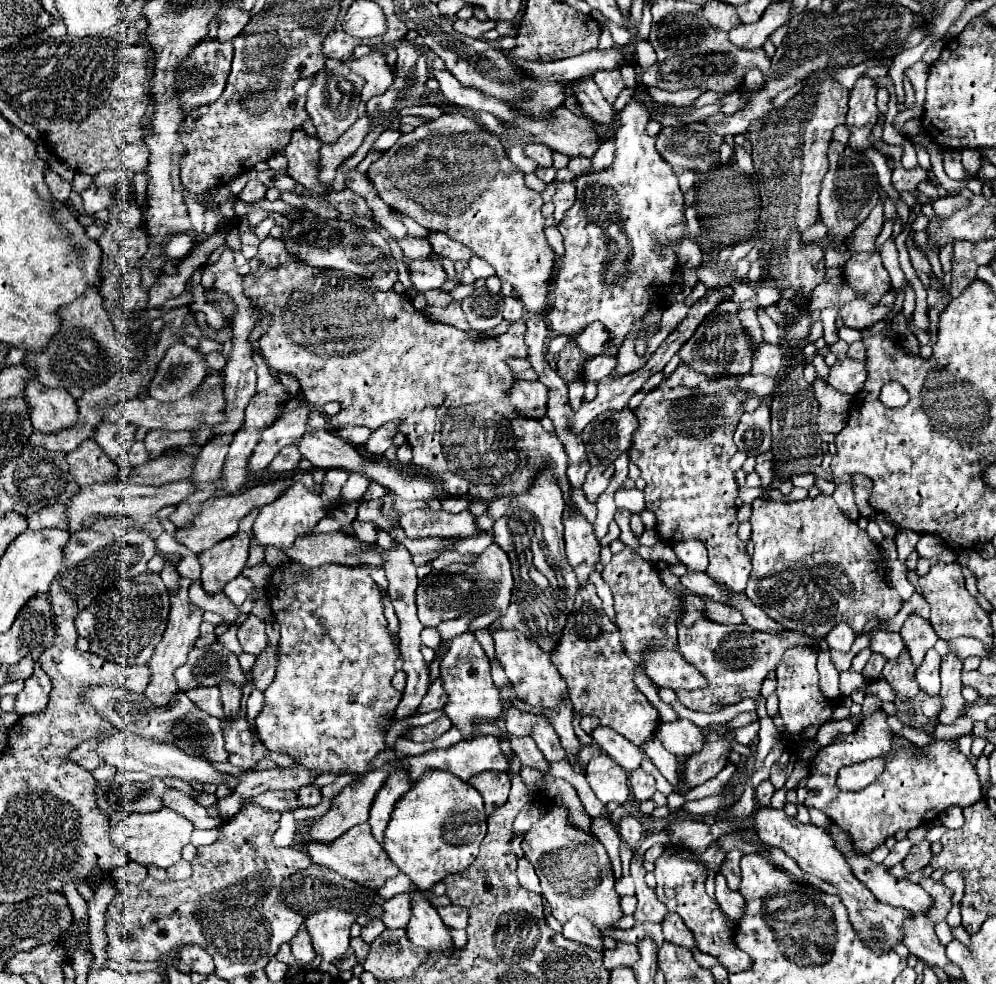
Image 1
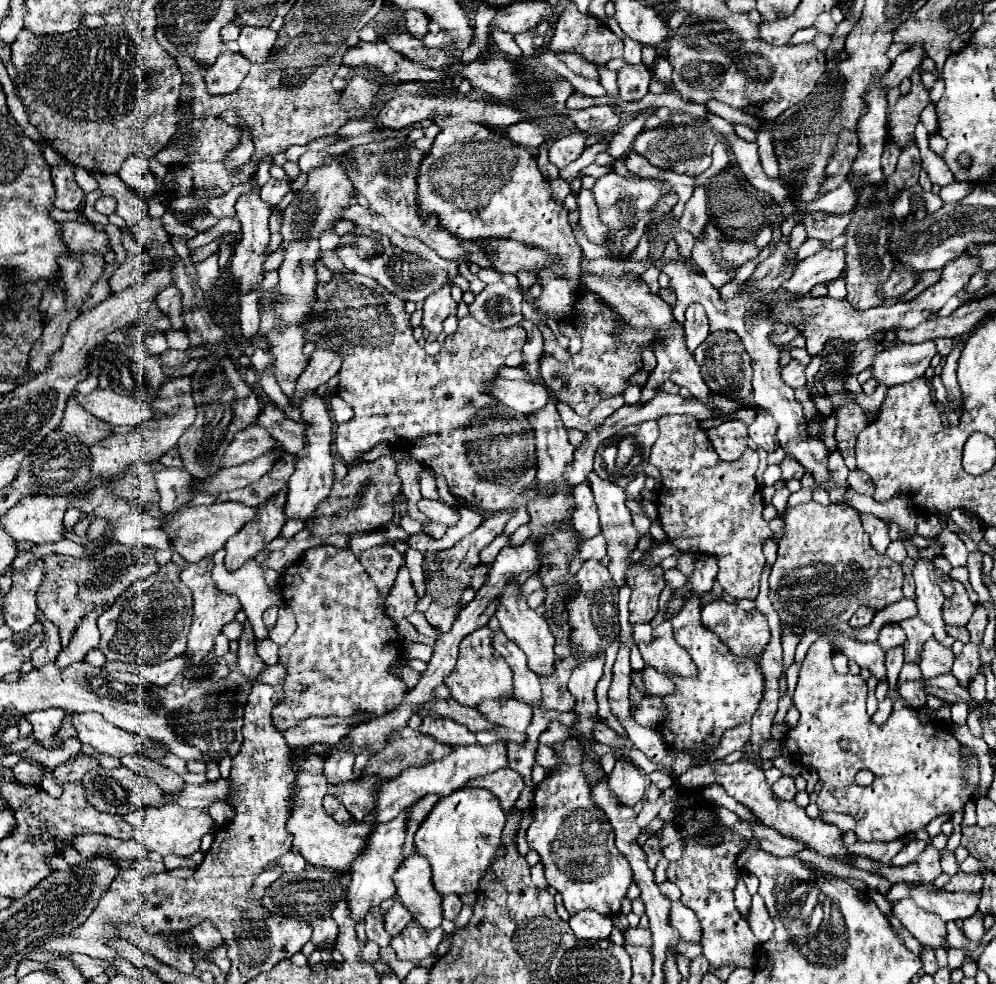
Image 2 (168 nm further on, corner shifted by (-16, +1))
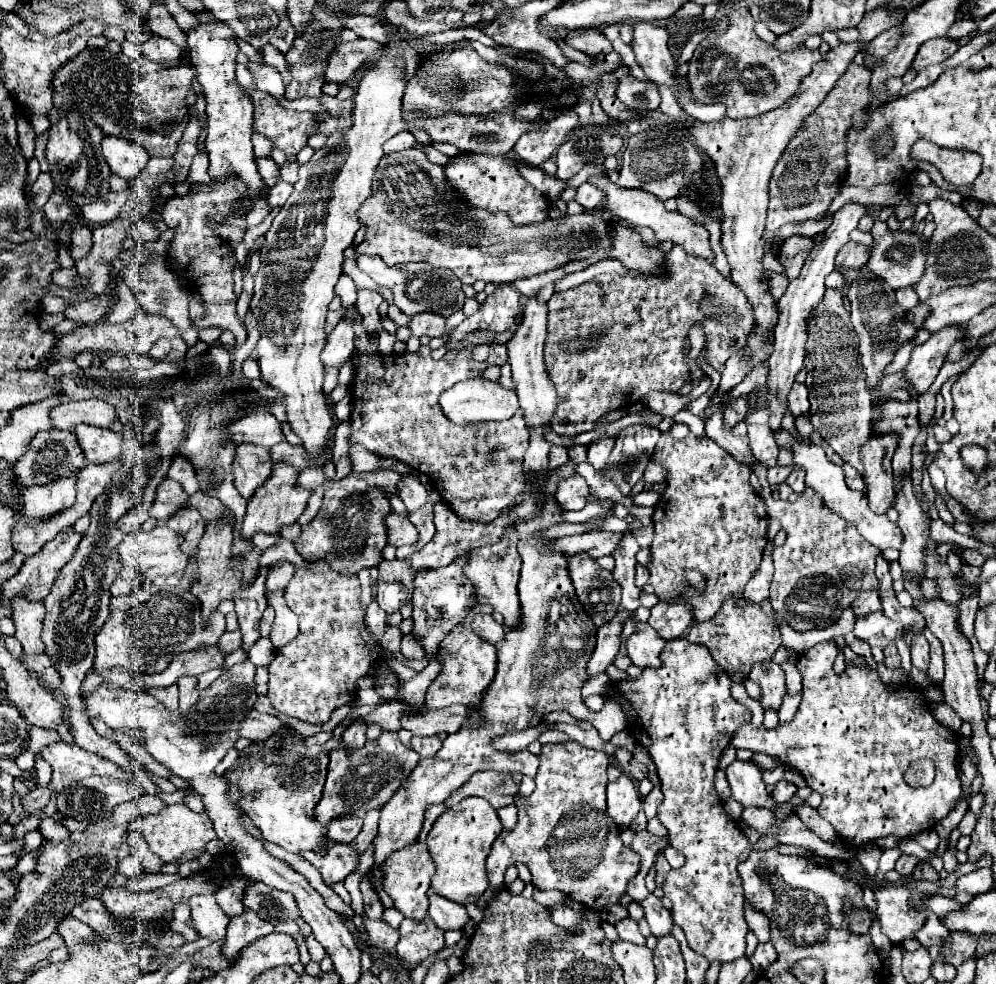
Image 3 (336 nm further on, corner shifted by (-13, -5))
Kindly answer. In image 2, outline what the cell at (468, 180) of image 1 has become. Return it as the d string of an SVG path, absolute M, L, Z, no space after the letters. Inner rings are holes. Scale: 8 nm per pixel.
M482 124L452 126L440 132L442 146L432 146L416 174L420 212L438 216L440 226L462 238L508 238L544 250L552 260L530 270L542 286L536 308L560 322L576 310L582 252L568 224L568 210L550 196L550 180L540 174L534 154Z

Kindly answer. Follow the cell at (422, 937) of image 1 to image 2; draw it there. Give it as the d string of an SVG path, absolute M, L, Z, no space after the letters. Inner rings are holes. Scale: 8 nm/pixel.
M412 854L394 874L398 900L410 910L414 920L424 930L434 930L442 924L442 896L432 886L432 870L424 856Z

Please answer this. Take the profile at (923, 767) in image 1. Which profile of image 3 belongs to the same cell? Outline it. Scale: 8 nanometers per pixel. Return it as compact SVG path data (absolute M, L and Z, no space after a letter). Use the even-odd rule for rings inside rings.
M821 642L803 652L797 660L797 670L803 676L803 702L793 720L771 730L747 722L733 734L731 744L735 748L747 748L773 756L783 764L799 770L805 776L807 786L813 792L819 792L823 798L821 806L817 808L821 818L825 818L851 848L867 846L869 842L885 836L913 838L915 834L943 820L955 808L961 796L961 782L957 772L957 732L941 726L933 718L931 706L919 686L887 686L881 682L875 670L857 664L847 664L845 670L837 674L833 670L837 656L839 646L835 642ZM919 758L931 758L937 766L935 782L927 788L911 788L903 780L909 764Z

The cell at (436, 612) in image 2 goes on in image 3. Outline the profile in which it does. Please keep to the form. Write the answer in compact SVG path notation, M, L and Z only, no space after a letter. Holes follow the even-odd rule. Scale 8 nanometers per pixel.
M405 636L403 642L401 642L401 654L408 659L421 660L425 656L425 650L423 650L420 644L417 644L417 640L413 640L413 636Z

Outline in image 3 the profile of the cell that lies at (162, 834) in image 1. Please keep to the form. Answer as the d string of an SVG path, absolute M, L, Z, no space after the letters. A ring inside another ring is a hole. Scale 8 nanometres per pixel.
M171 804L163 808L159 814L143 816L141 832L155 856L159 856L163 862L175 862L181 854L191 850L201 850L209 840L215 838L213 822L205 812L193 812L185 804Z

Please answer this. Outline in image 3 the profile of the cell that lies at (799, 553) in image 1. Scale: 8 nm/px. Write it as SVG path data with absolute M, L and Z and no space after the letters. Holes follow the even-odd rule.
M756 462L753 471L763 486L760 496L767 504L769 516L777 518L787 532L785 544L773 546L771 552L775 564L775 576L771 584L773 610L783 614L791 628L799 632L825 628L841 616L841 608L851 606L859 592L877 588L875 558L881 554L881 550L873 548L873 544L869 544L851 522L831 512L821 496L803 494L793 504L773 500L767 479L768 468Z

